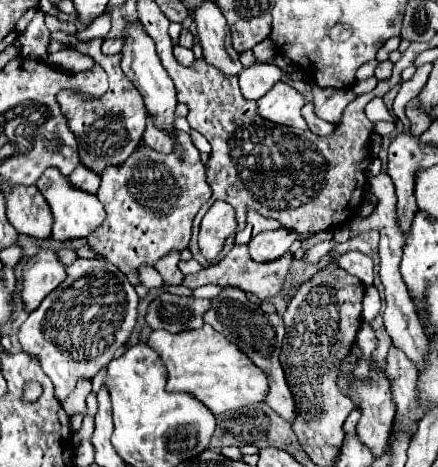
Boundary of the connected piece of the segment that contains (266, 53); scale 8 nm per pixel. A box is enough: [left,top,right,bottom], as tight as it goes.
[253,38,275,62]

